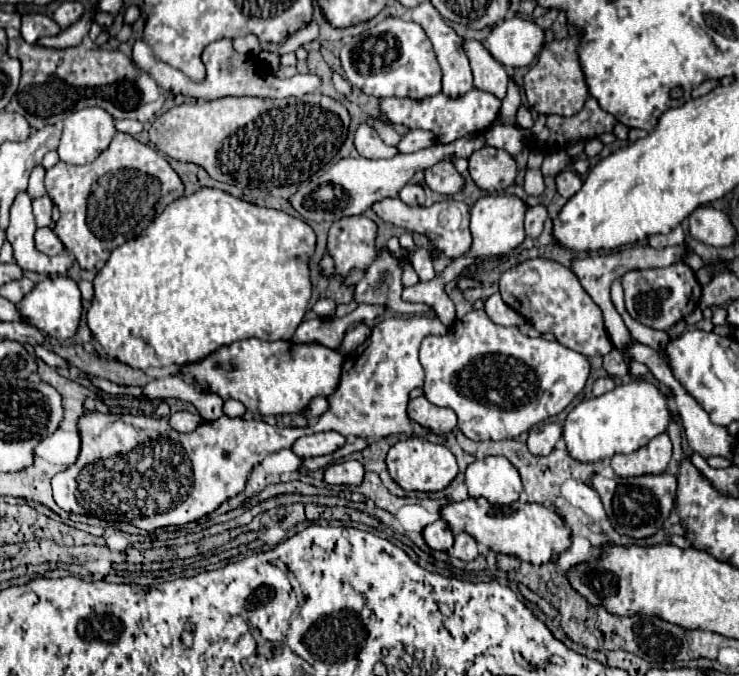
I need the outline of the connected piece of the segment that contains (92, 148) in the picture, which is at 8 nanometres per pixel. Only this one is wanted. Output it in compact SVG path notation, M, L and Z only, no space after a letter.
M85 107L81 111L73 111L65 117L65 123L63 123L63 137L57 147L59 159L65 163L71 163L71 165L87 165L109 147L109 143L115 135L117 135L115 119L105 109Z

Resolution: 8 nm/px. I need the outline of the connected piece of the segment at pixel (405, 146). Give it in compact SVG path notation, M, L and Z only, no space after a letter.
M415 129L415 131L409 131L401 143L397 145L397 149L401 153L415 153L419 149L425 149L429 145L435 143L435 135L431 131L421 131L421 129Z

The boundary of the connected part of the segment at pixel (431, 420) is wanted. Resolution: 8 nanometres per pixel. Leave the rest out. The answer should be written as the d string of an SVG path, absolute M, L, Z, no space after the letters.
M425 397L411 399L409 407L407 407L407 415L415 423L431 429L433 433L449 433L457 425L457 415L451 409L437 407L433 403L429 403Z

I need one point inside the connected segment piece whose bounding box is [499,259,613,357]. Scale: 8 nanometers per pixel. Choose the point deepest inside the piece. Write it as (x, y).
(557, 304)

